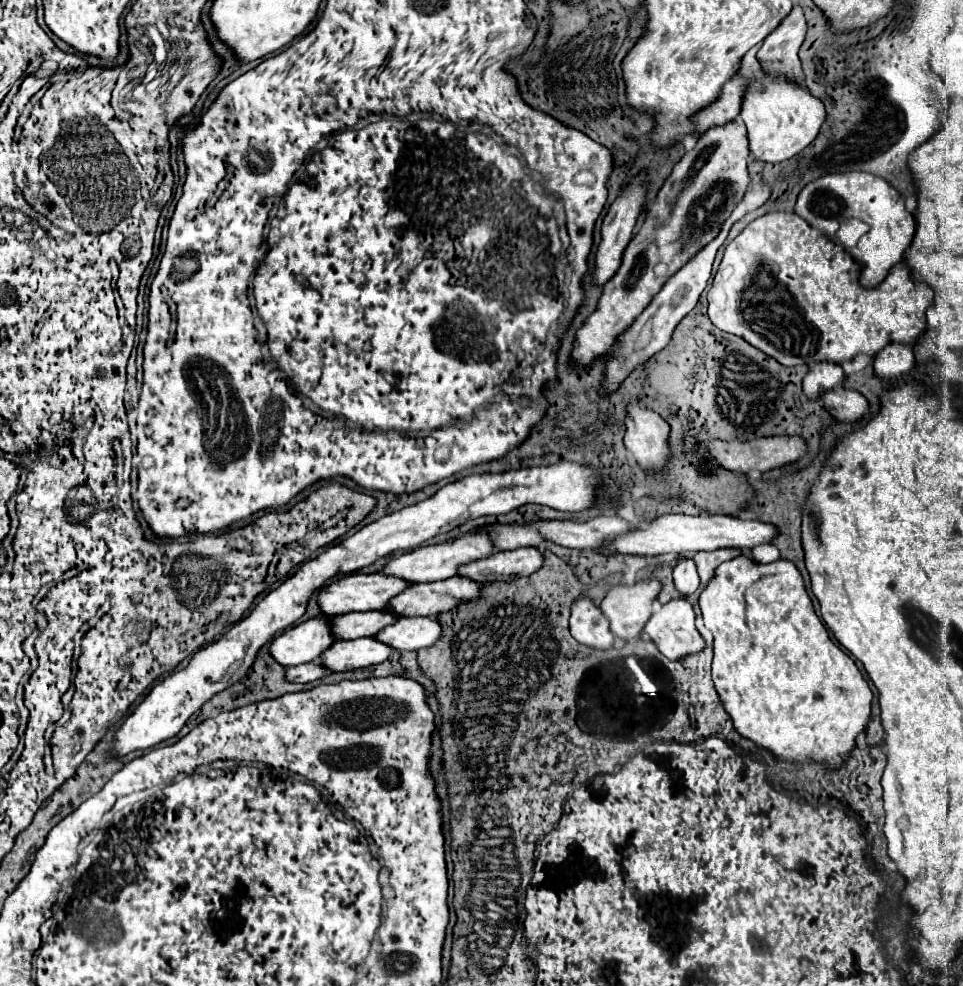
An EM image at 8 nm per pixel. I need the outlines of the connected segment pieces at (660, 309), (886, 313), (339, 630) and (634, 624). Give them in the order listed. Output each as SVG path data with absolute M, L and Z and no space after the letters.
M760 185L756 191L748 191L748 193L744 195L744 199L738 203L738 207L732 211L730 219L724 221L720 235L718 235L712 243L708 243L696 257L692 257L692 261L688 261L680 271L676 271L676 273L666 281L666 285L662 287L662 291L652 299L652 303L642 311L642 315L630 325L630 329L622 335L620 347L614 351L614 357L608 361L608 367L606 367L606 389L608 389L608 393L612 393L612 391L620 385L620 381L624 381L624 379L628 377L628 373L630 373L638 363L650 359L654 353L658 353L660 349L664 349L664 347L668 345L674 327L682 321L684 315L688 315L688 313L694 309L694 305L696 305L700 293L704 291L704 287L706 287L706 283L708 283L708 277L710 277L710 269L712 269L714 255L716 255L718 247L724 243L724 239L726 239L726 235L728 235L732 223L738 221L740 217L744 217L748 211L758 209L768 197L770 197L770 189L768 189L766 185Z
M766 213L748 223L726 247L708 291L708 315L718 329L746 339L786 367L808 365L810 359L844 363L858 355L876 357L886 345L912 345L926 331L926 311L934 301L932 291L922 283L916 285L904 267L898 263L878 287L864 289L858 283L860 267L842 245L812 229L796 213Z
M386 609L382 611L368 611L368 613L346 613L336 615L332 619L332 631L338 639L358 639L366 635L376 635L380 629L398 621L400 615L392 615Z
M658 579L634 585L616 585L600 603L600 611L610 621L610 631L626 641L638 639L650 619L650 605L658 593Z

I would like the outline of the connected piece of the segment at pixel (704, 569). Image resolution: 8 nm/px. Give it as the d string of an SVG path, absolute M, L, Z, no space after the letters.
M716 549L716 551L700 551L700 553L688 553L682 557L692 557L692 561L696 561L698 567L698 575L702 585L706 585L710 581L710 577L714 575L714 569L720 565L720 561L728 561L736 555L740 555L740 549Z

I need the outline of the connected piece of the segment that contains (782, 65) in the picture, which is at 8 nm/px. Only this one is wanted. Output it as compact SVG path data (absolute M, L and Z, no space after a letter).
M794 5L792 13L782 21L782 25L764 39L756 57L762 61L768 73L788 75L800 83L802 69L800 69L798 49L804 37L806 37L804 13L800 7Z

